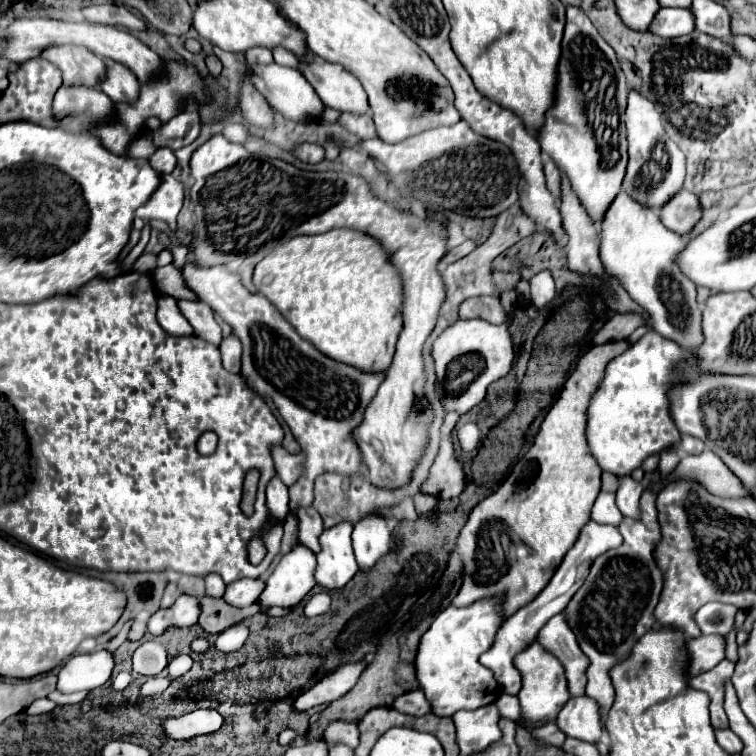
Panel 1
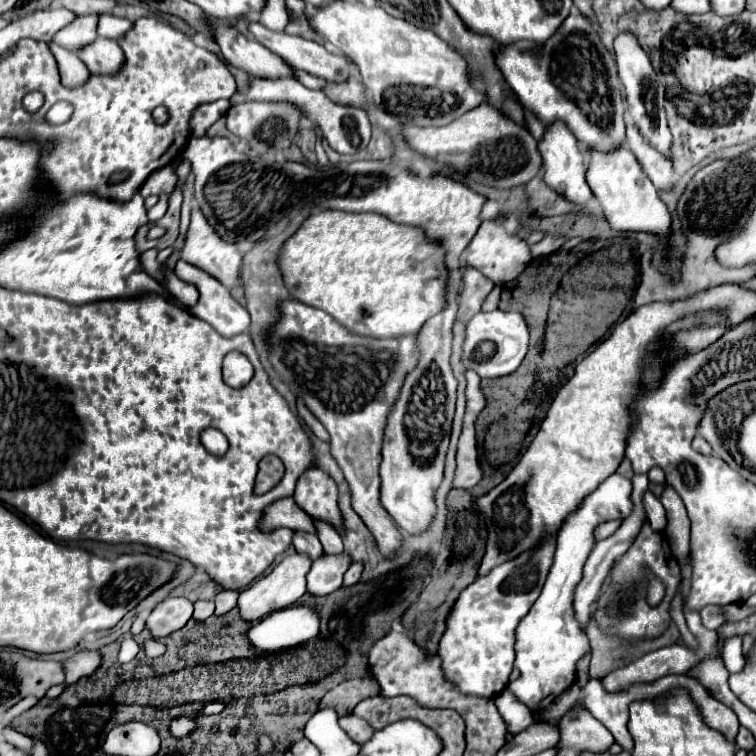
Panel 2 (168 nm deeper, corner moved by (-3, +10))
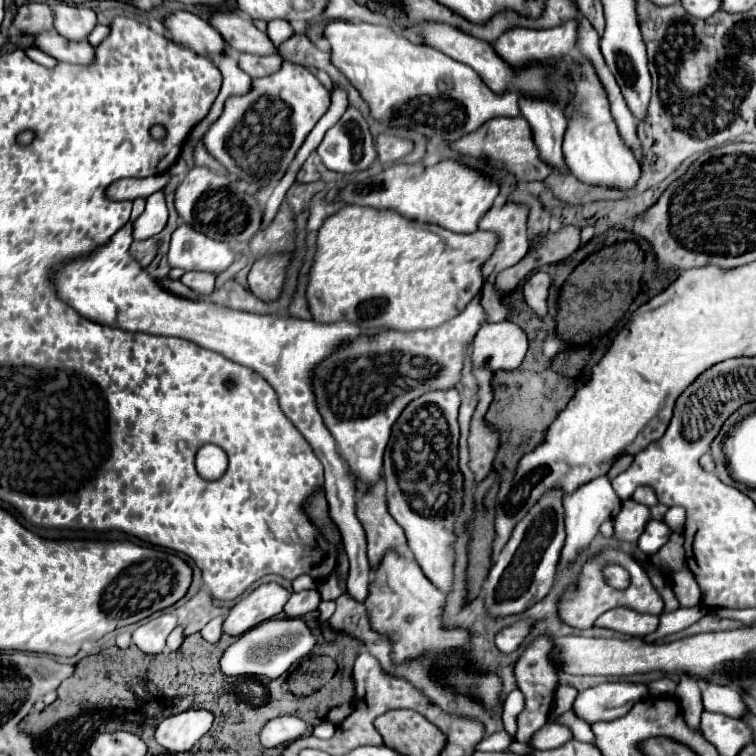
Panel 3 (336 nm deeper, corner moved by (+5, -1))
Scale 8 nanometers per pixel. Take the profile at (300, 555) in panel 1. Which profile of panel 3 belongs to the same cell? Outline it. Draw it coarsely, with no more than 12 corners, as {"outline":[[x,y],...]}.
{"outline":[[264,583],[230,609],[224,633],[238,637],[280,615],[290,593]]}

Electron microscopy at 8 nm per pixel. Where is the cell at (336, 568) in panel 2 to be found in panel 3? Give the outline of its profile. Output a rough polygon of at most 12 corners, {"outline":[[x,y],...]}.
{"outline":[[318,589],[292,593],[286,615],[306,615],[318,609]]}

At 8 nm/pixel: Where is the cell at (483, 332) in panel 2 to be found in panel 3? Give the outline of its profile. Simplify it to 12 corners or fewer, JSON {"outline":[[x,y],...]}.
{"outline":[[486,323],[472,341],[472,365],[514,371],[528,349],[510,323]]}

